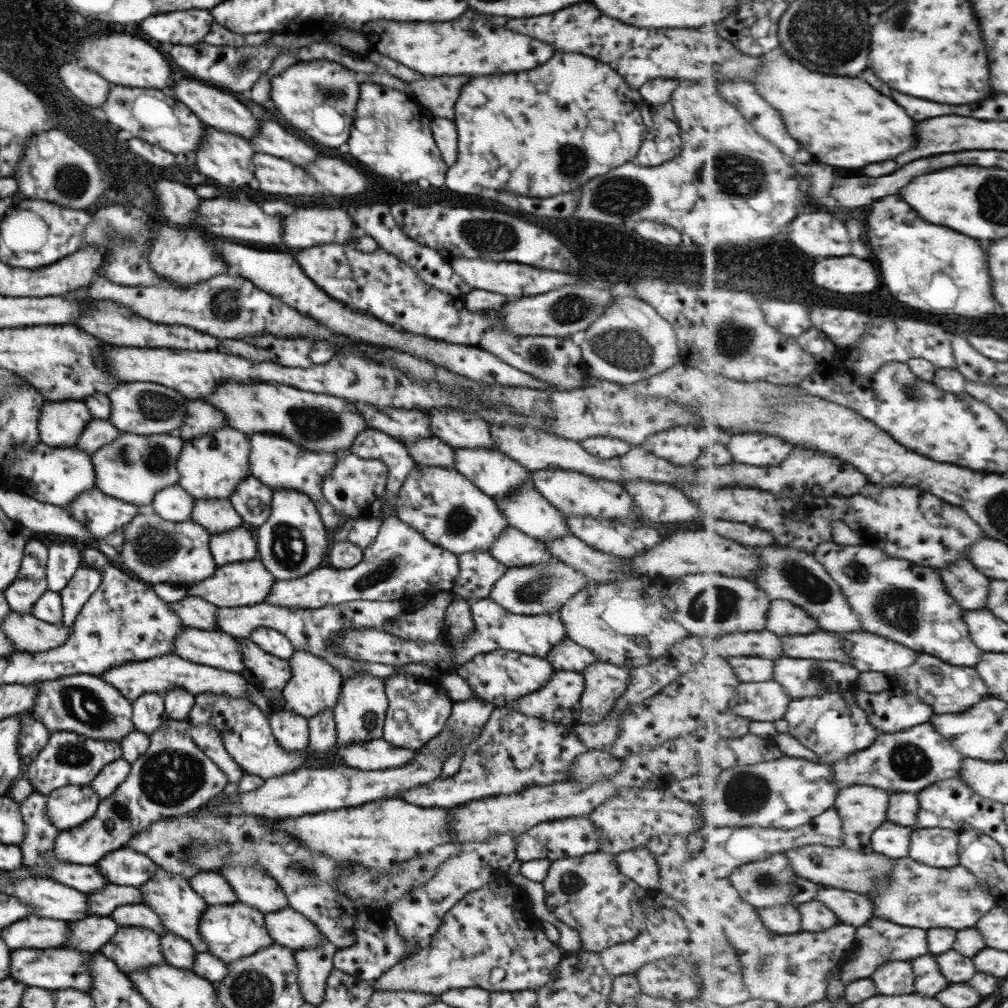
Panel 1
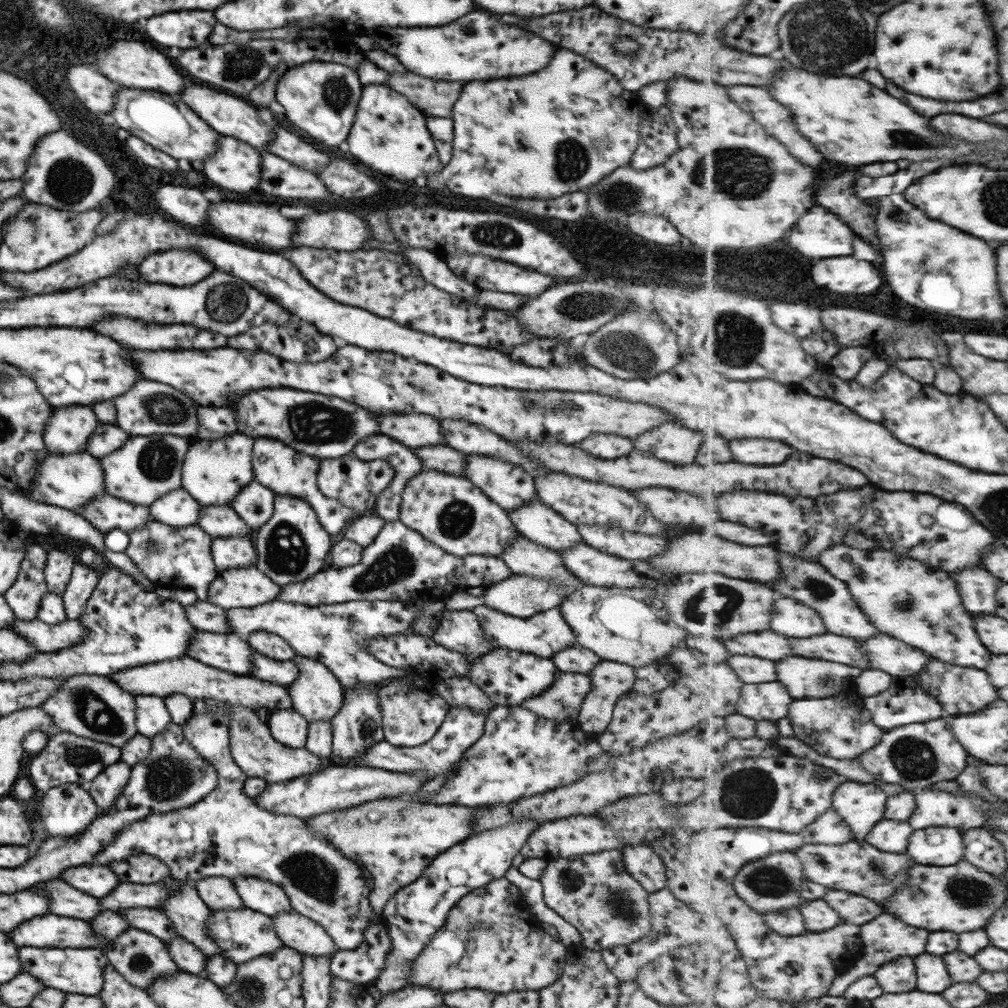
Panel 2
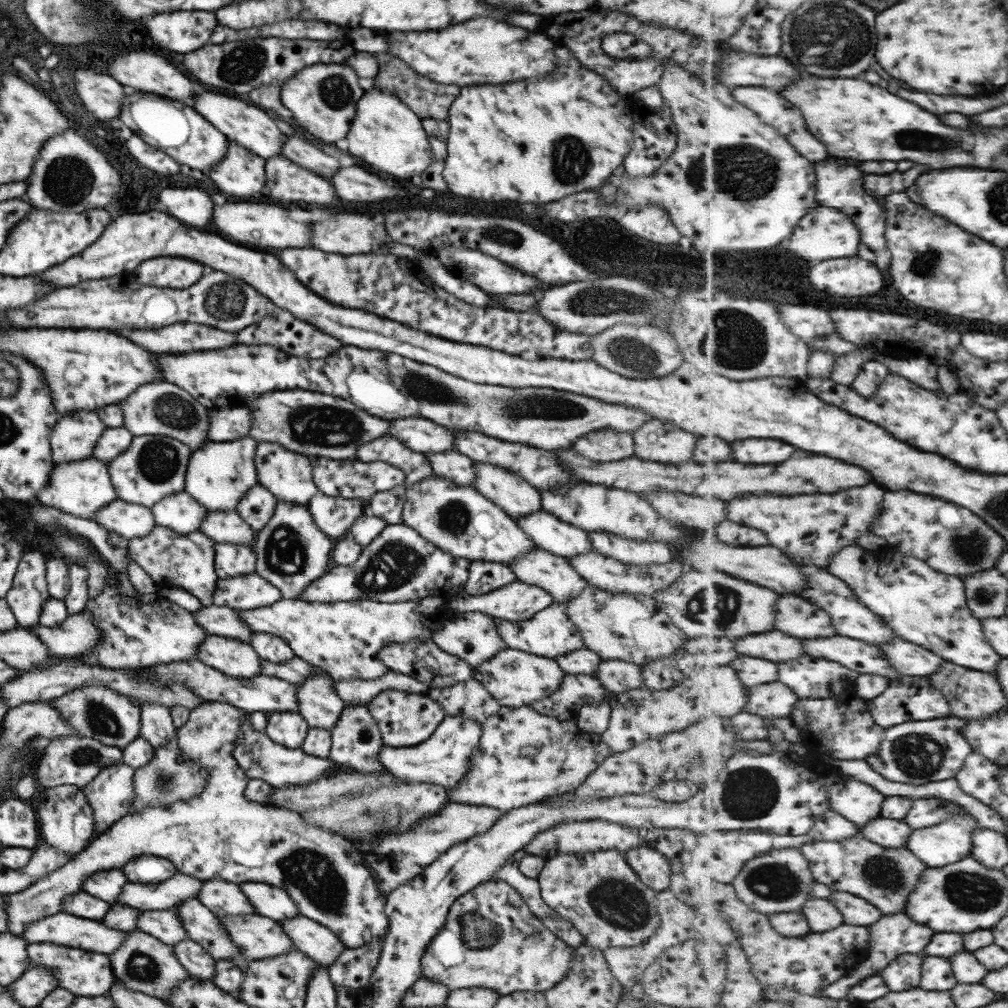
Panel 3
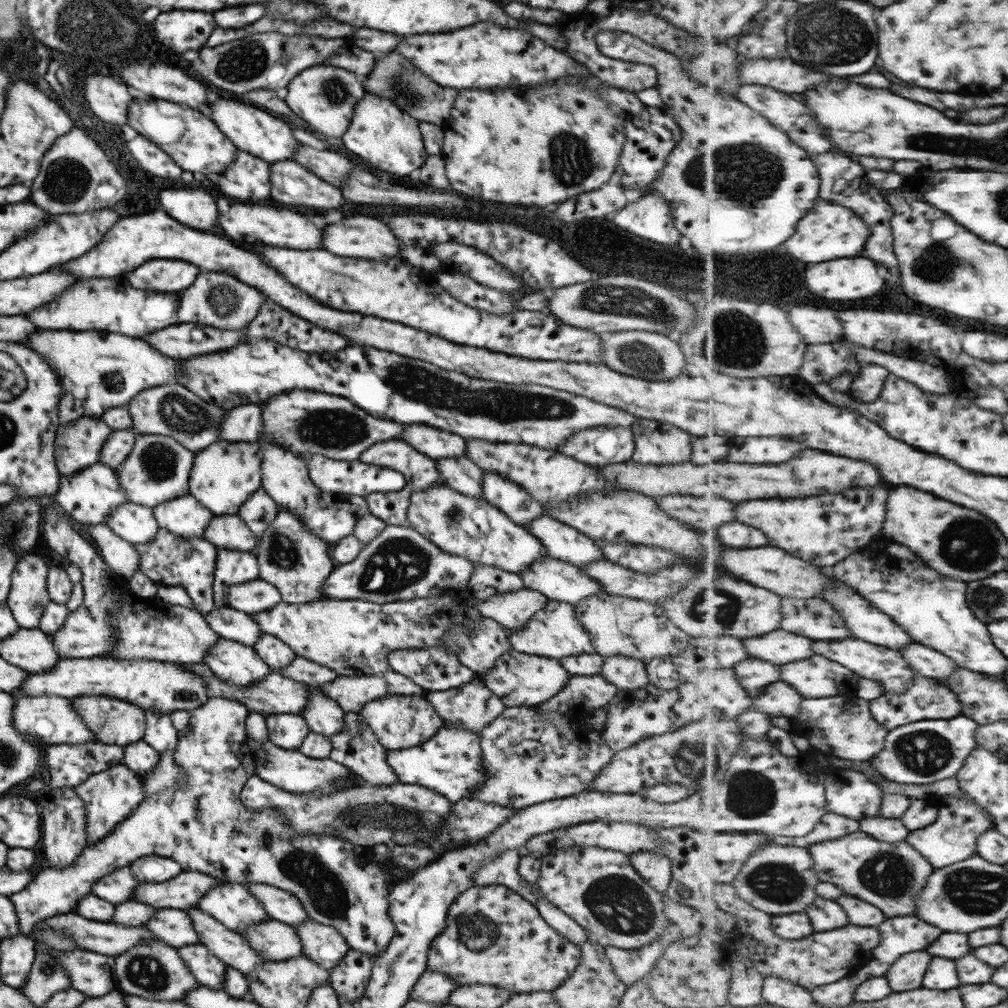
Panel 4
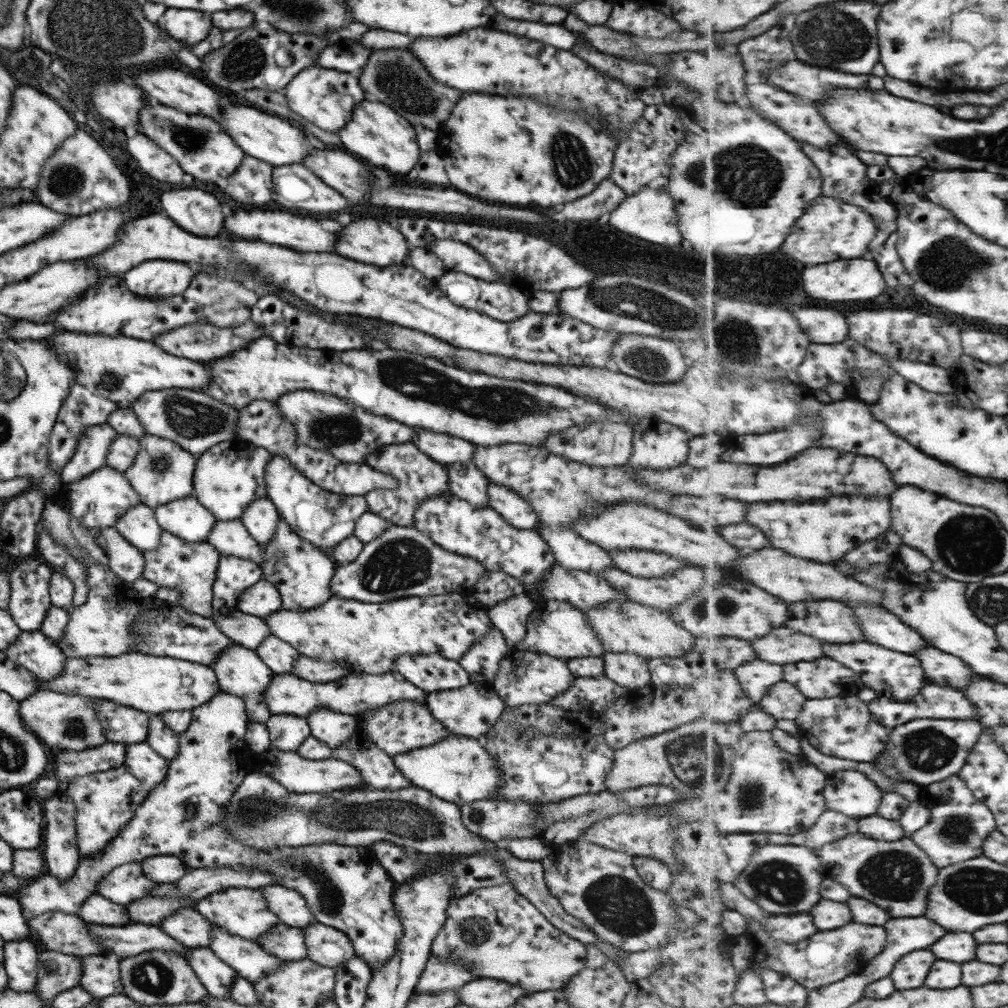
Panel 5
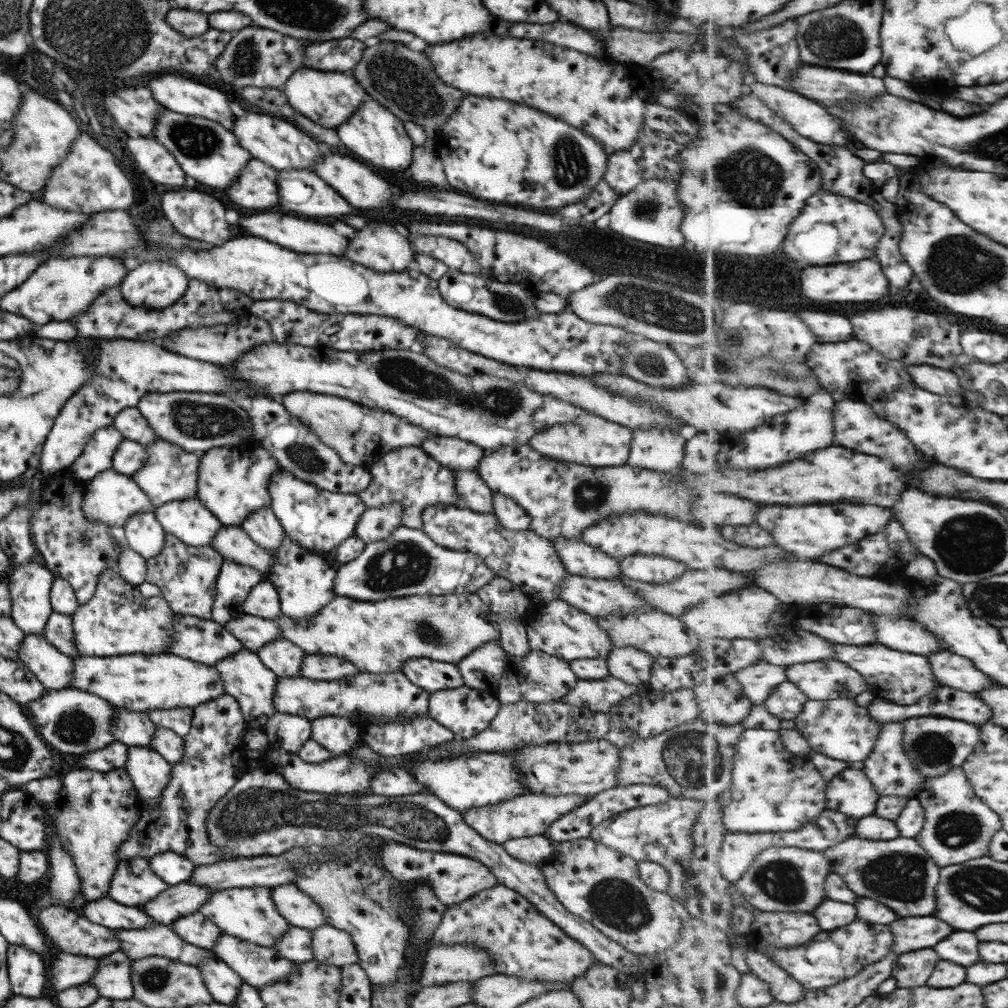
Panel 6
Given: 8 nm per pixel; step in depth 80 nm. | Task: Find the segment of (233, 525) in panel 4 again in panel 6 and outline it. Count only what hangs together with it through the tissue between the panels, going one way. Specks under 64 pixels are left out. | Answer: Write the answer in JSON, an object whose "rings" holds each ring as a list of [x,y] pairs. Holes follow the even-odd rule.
{"rings":[[[221,525],[213,538],[210,546],[215,549],[223,559],[249,566],[258,570],[263,576],[269,566],[273,564],[273,558],[266,549],[257,546],[240,526]]]}

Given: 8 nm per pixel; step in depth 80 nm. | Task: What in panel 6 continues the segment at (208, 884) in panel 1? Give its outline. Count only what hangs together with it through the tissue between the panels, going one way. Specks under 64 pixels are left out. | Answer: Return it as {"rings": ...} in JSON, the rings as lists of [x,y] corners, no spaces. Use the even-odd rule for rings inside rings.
{"rings":[[[270,887],[231,888],[217,891],[209,896],[209,900],[198,911],[220,928],[221,932],[262,947],[272,948],[272,944],[278,941],[290,927],[290,924],[275,911]]]}

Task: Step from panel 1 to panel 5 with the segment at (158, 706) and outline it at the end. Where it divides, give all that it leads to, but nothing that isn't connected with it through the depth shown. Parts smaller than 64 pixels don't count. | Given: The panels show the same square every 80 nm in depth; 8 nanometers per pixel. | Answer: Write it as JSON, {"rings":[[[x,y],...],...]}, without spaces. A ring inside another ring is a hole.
{"rings":[[[148,715],[148,735],[144,741],[167,761],[177,756],[178,735],[160,719],[159,715]]]}

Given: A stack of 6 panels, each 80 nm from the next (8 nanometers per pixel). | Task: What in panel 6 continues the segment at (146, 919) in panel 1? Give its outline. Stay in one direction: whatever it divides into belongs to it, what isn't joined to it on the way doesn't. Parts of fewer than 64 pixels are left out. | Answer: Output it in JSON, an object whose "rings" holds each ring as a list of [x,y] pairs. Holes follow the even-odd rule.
{"rings":[[[198,910],[177,917],[169,927],[181,940],[203,949],[210,949],[221,934],[220,928],[207,920]]]}

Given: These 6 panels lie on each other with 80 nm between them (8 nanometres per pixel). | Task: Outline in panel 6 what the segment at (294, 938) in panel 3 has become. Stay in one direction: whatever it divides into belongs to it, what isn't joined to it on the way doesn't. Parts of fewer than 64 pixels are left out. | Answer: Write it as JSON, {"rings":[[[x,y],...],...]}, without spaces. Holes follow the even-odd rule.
{"rings":[[[327,923],[311,931],[311,948],[313,959],[319,963],[340,967],[358,962],[349,934]]]}

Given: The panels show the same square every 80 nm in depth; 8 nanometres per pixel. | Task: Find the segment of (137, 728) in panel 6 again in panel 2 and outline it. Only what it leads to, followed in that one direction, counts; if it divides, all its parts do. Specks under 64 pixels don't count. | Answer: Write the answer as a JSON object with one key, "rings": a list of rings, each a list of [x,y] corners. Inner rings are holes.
{"rings":[[[97,675],[66,677],[62,685],[39,707],[50,716],[52,728],[56,732],[71,733],[119,748],[137,733],[134,723],[134,695],[121,690],[108,677]]]}

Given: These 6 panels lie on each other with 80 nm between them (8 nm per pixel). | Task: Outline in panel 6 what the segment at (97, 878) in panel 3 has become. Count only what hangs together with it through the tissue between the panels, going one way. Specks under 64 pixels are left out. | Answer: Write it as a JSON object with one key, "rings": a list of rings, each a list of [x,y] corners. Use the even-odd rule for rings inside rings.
{"rings":[[[129,858],[115,865],[107,897],[122,906],[139,907],[169,888],[150,869],[148,858]]]}

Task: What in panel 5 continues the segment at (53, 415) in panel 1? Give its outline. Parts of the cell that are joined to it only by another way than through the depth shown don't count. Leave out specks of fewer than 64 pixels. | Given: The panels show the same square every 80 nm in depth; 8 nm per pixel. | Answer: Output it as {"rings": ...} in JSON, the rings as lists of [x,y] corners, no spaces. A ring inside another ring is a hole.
{"rings":[[[106,423],[84,428],[76,440],[72,457],[61,467],[61,484],[79,480],[82,476],[105,466],[107,449],[115,435],[116,432]]]}

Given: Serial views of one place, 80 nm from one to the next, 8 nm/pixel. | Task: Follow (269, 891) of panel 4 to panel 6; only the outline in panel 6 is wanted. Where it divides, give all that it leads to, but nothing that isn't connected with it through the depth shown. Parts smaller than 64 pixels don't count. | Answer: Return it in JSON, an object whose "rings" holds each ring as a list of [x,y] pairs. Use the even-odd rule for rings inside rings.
{"rings":[[[292,883],[270,887],[271,901],[275,911],[282,916],[290,926],[312,931],[324,925],[325,919],[321,909],[311,901],[305,893],[299,891]]]}

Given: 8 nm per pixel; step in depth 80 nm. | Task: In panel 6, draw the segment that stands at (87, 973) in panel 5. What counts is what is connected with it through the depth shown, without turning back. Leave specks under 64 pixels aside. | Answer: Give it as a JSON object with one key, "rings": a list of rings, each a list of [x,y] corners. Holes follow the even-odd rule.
{"rings":[[[115,951],[96,959],[96,969],[89,977],[88,985],[97,989],[99,997],[108,999],[131,999],[132,986],[129,982],[131,958]]]}

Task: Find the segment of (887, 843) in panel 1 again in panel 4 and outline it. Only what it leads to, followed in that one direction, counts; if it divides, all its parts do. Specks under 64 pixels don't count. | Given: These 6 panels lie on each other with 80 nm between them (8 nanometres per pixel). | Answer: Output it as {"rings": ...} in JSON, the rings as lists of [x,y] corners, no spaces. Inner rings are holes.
{"rings":[[[874,816],[860,822],[860,831],[865,832],[868,836],[889,844],[903,843],[908,841],[910,834],[900,819],[889,819],[884,816]]]}

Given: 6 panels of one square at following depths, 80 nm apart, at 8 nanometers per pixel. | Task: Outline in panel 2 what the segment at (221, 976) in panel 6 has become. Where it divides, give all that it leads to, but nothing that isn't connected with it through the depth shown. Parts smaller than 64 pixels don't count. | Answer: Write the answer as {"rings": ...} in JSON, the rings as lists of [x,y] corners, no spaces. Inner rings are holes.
{"rings":[[[177,935],[165,945],[171,960],[176,964],[179,971],[199,976],[204,974],[202,970],[207,956],[197,950],[193,944]]]}

